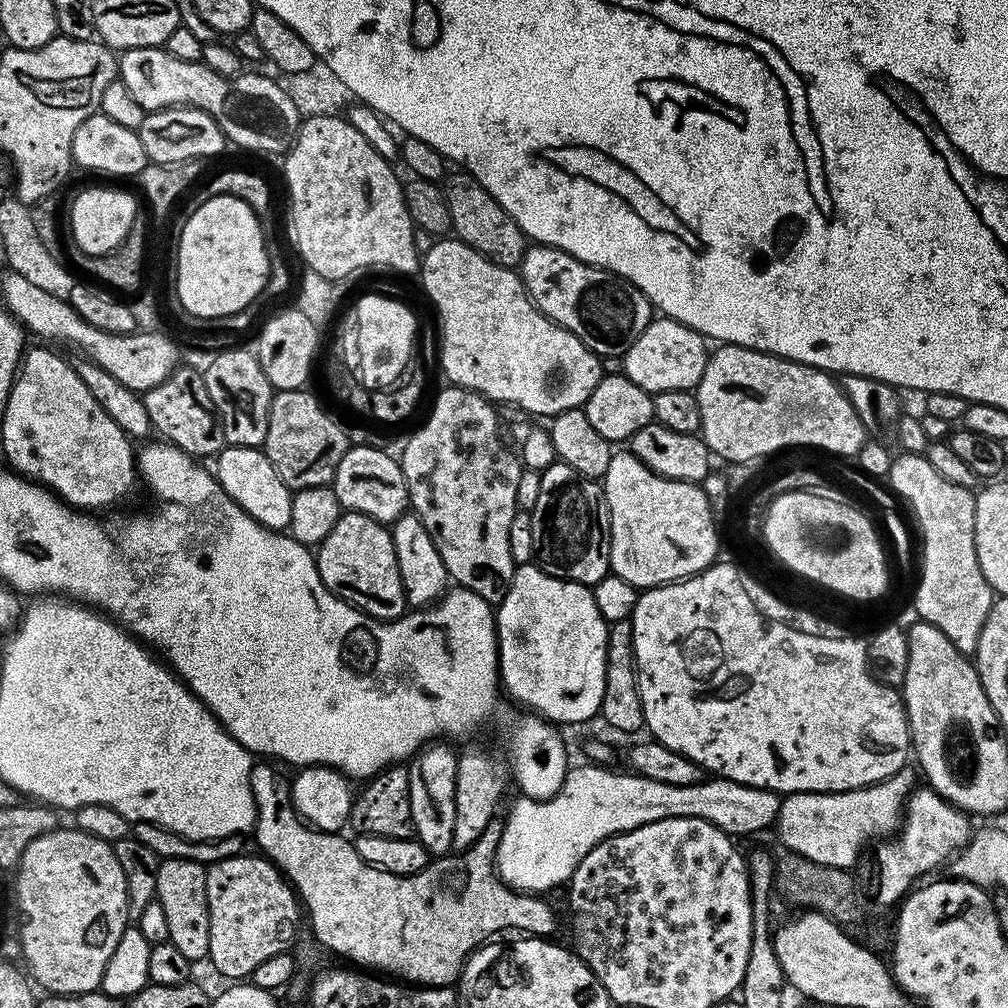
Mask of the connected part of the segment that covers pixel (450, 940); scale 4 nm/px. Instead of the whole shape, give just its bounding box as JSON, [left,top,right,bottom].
[250,763,556,988]

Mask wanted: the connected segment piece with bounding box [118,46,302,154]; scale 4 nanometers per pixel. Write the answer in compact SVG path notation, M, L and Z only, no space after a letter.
M161 46L159 48L125 48L118 56L118 79L128 87L130 94L138 102L138 106L142 106L145 113L157 112L163 108L197 108L206 114L210 114L210 118L214 118L214 122L218 122L218 126L224 131L225 137L229 141L232 140L240 148L249 148L252 152L280 152L279 154L287 153L292 146L292 141L296 138L296 132L302 123L300 112L295 108L294 102L290 100L288 94L271 76L255 76L254 73L248 70L241 71L238 76L219 76L214 74L214 70L210 70L210 66L206 66L203 62L182 62L182 58L174 58L174 54L170 54L167 47Z

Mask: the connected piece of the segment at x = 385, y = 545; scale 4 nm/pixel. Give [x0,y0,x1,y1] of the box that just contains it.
[314,511,406,620]

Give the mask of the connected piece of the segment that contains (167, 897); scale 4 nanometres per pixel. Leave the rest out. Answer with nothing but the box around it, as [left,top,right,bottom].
[156,858,210,962]

